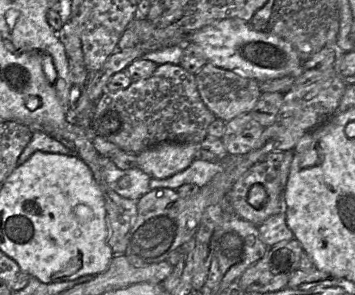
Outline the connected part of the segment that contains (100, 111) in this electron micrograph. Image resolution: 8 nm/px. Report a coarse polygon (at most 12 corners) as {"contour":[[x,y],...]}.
{"contour":[[174,64],[96,102],[92,138],[138,154],[216,119]]}

